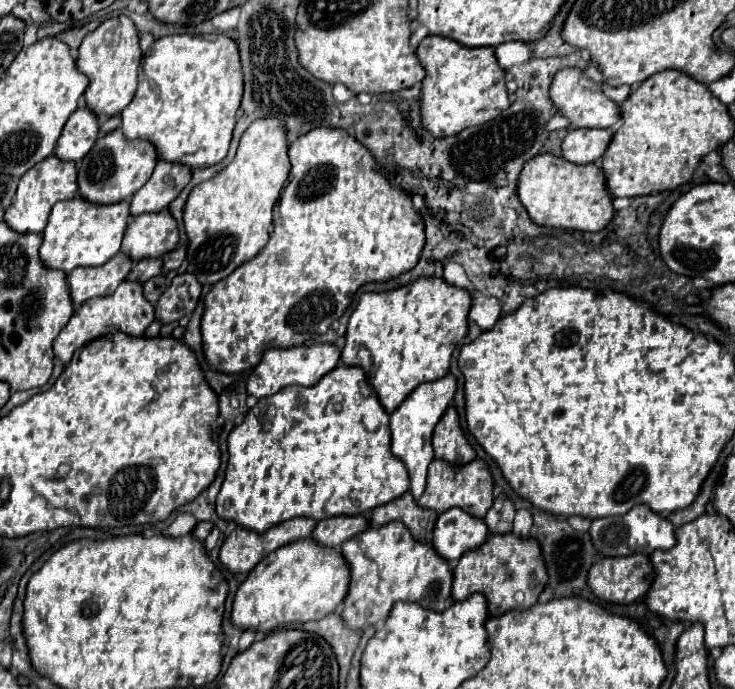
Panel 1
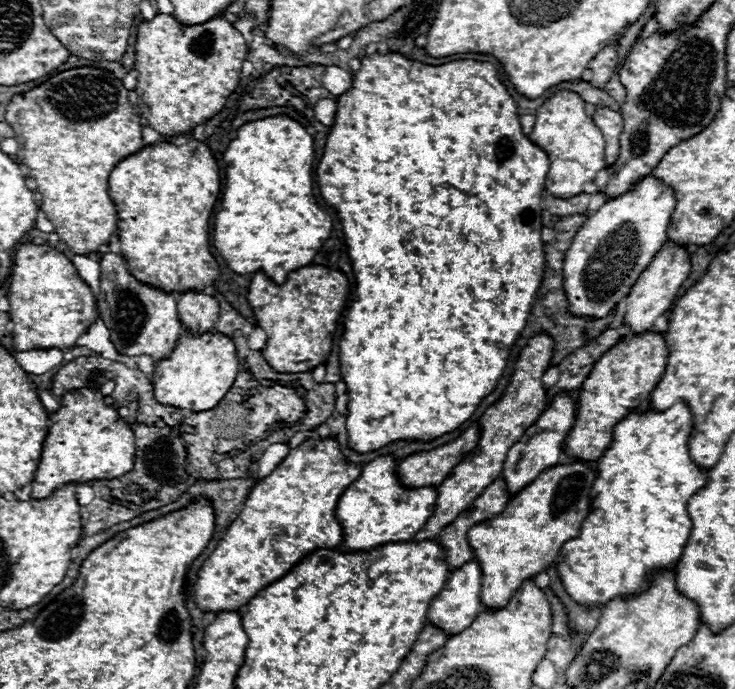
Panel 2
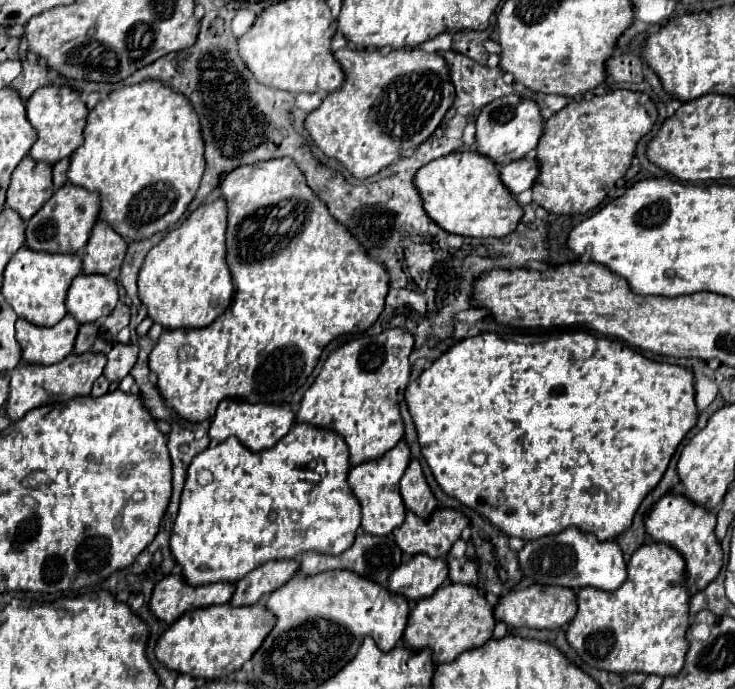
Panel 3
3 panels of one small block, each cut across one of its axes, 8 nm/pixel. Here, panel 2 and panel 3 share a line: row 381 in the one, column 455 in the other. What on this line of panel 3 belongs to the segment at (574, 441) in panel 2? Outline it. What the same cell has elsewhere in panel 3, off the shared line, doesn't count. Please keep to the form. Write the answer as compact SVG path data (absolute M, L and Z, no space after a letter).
M448 584L438 588L432 596L414 604L402 642L412 650L428 648L434 656L434 662L444 664L454 662L462 652L478 648L486 640L490 640L494 624L496 620L492 616L492 604L488 604L484 594L476 586Z

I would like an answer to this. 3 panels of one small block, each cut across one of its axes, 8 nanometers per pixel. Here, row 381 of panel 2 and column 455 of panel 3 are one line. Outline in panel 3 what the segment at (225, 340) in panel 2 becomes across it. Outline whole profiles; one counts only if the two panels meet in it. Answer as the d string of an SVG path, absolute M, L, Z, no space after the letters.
M456 150L428 162L416 172L414 186L428 218L450 234L468 238L502 238L516 228L522 216L514 196L504 190L492 160L472 150Z

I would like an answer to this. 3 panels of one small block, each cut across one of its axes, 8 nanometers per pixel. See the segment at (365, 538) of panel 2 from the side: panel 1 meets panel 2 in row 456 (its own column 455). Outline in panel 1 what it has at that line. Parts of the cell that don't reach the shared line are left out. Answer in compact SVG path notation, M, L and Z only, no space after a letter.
M446 374L440 380L434 382L424 382L420 384L390 416L390 430L392 430L392 452L400 460L404 460L408 474L410 474L410 490L412 496L418 500L426 488L426 476L428 476L428 466L434 460L434 450L432 450L432 432L446 408L450 406L452 398L456 392L456 378L452 374Z

